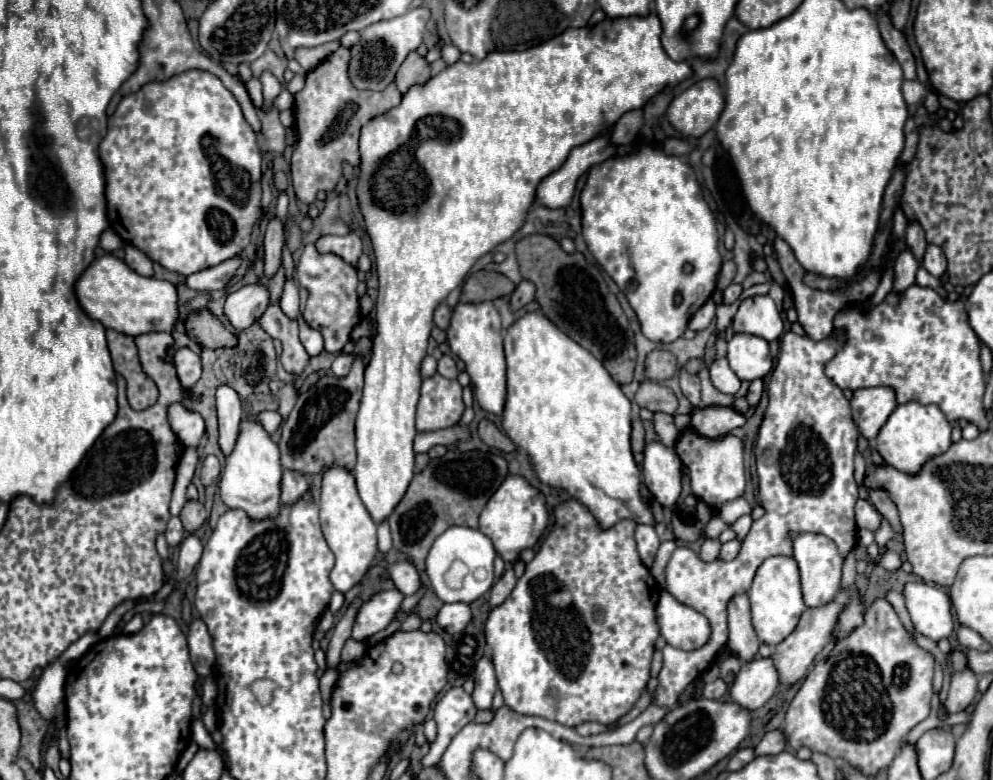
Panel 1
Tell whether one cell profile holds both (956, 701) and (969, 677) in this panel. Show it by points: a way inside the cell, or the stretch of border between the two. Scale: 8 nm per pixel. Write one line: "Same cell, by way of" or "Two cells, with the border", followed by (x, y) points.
Same cell, by way of (965, 689)

